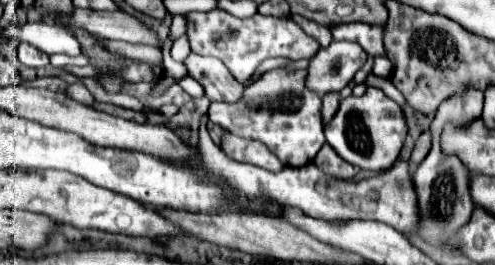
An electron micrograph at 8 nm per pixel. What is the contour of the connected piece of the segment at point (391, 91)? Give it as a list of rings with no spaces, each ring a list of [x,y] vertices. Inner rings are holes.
[[[370,73],[365,79],[364,83],[367,86],[374,86],[382,89],[384,93],[395,102],[397,102],[401,108],[403,108],[406,104],[405,98],[403,97],[401,92],[393,85],[390,78],[385,79],[377,77],[373,75],[373,73]]]

